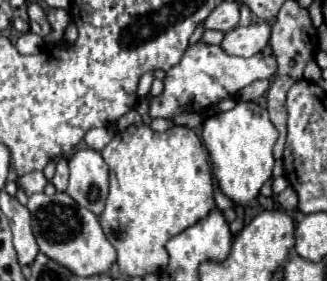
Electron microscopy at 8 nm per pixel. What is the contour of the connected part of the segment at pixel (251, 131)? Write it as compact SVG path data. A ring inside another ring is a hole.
M240 101L234 109L208 117L204 121L202 141L208 149L212 171L218 179L220 191L234 203L242 207L258 205L260 187L270 179L274 157L272 147L278 139L276 127L268 119L268 111L256 103Z

